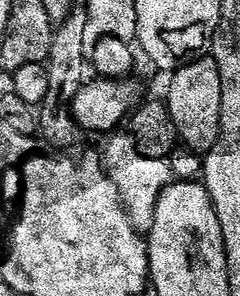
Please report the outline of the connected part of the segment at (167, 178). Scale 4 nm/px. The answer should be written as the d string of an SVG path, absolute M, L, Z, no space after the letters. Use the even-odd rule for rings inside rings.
M128 130L117 131L105 140L108 141L104 144L104 152L102 151L102 163L108 172L108 177L114 182L120 201L123 202L126 214L136 231L147 234L154 228L154 210L158 206L158 198L174 183L167 159L146 158L140 154L135 138Z

